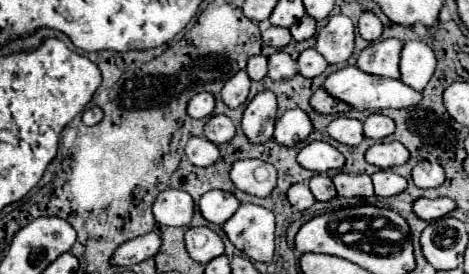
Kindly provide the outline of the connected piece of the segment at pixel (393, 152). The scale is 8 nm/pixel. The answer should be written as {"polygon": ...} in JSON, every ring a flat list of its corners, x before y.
{"polygon":[[380,142,380,144,374,144,366,152,366,160,378,168,384,168,384,170,402,166,408,162,408,158,410,158,410,152,400,142]]}

